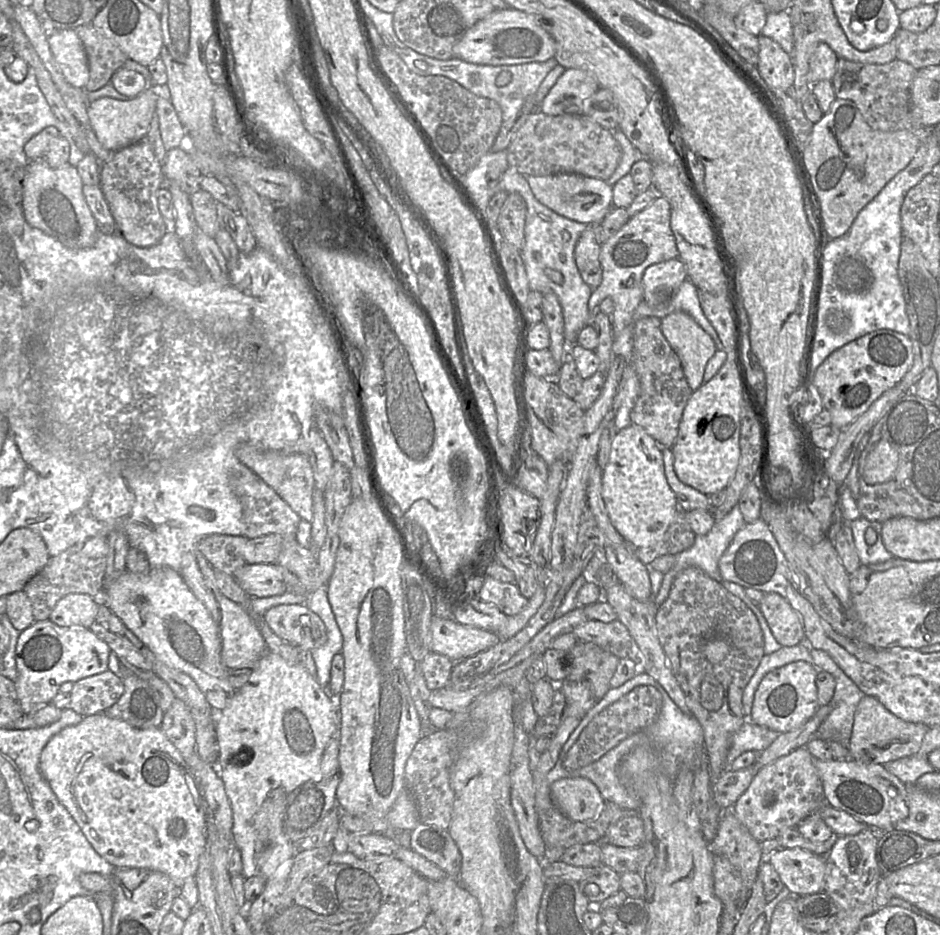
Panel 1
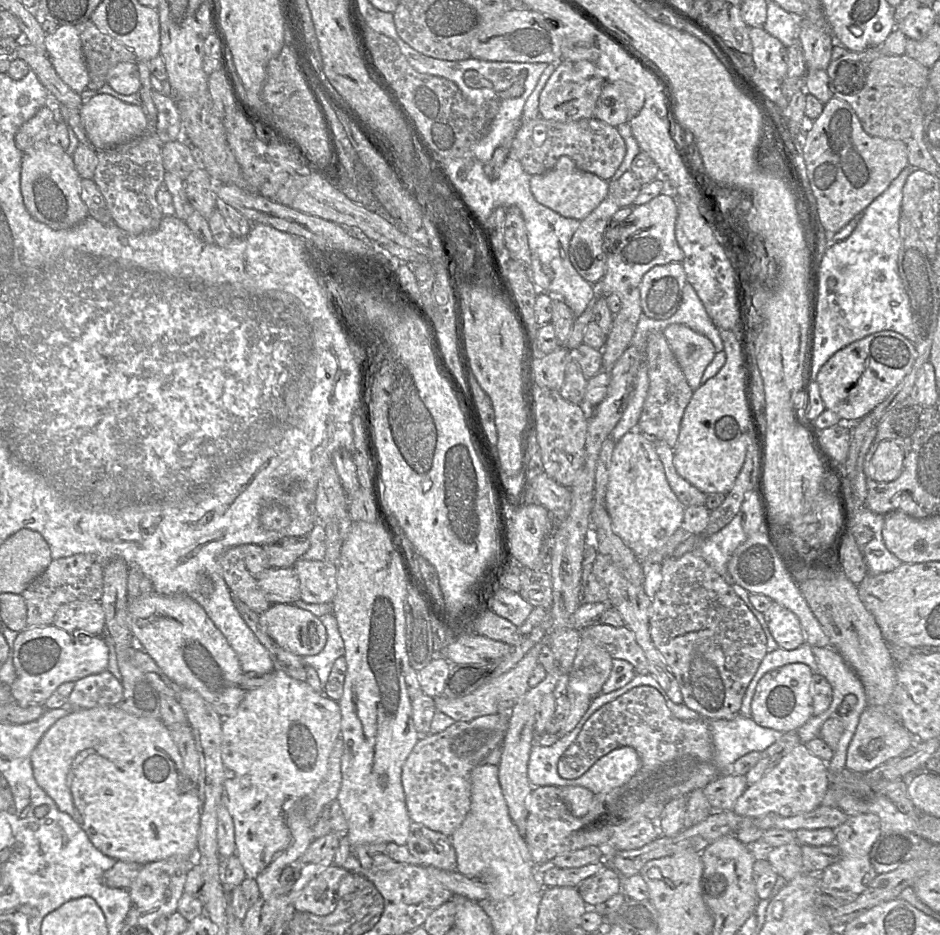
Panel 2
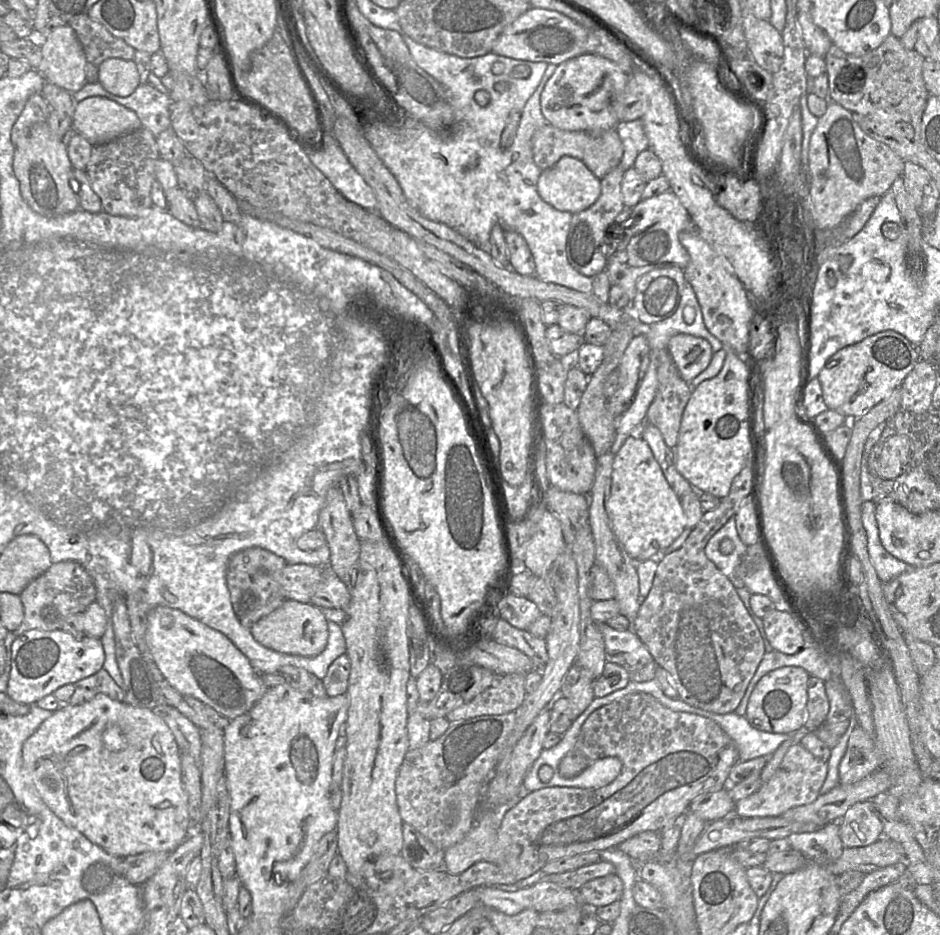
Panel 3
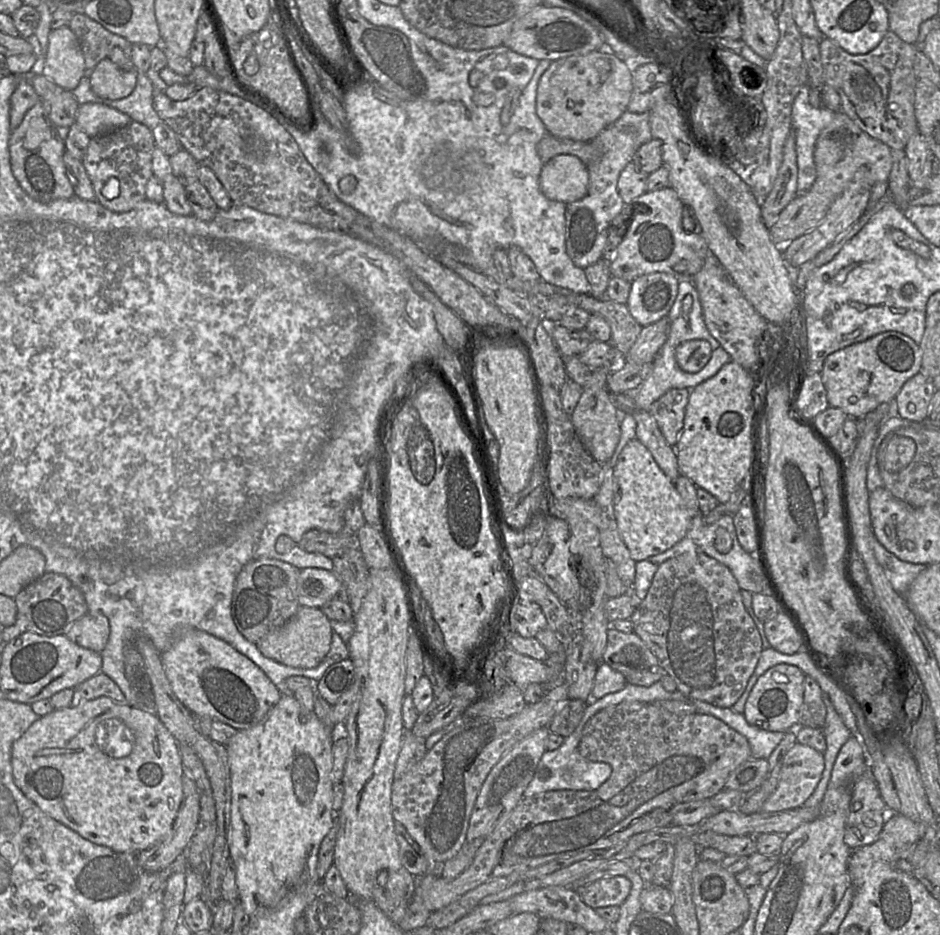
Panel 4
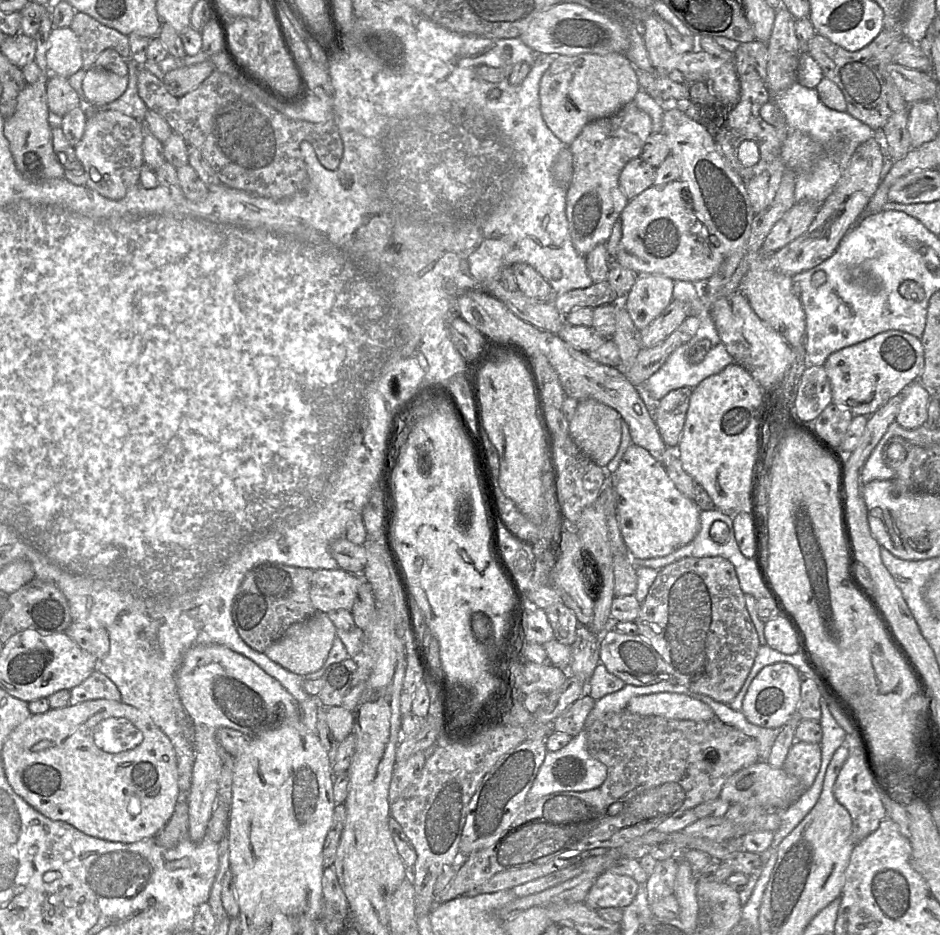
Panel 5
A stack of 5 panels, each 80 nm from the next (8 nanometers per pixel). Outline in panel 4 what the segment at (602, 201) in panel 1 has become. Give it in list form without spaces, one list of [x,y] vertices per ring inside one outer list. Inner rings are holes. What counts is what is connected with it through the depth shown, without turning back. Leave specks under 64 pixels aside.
[[[560,154],[545,163],[540,174],[540,189],[550,200],[565,204],[586,196],[589,186],[587,166],[576,156]]]

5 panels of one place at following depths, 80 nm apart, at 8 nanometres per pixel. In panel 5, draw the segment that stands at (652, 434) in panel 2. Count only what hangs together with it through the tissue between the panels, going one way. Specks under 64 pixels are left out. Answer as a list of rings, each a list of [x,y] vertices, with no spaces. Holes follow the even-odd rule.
[[[681,387],[672,390],[654,407],[653,417],[661,438],[674,451],[682,435],[692,389]]]

